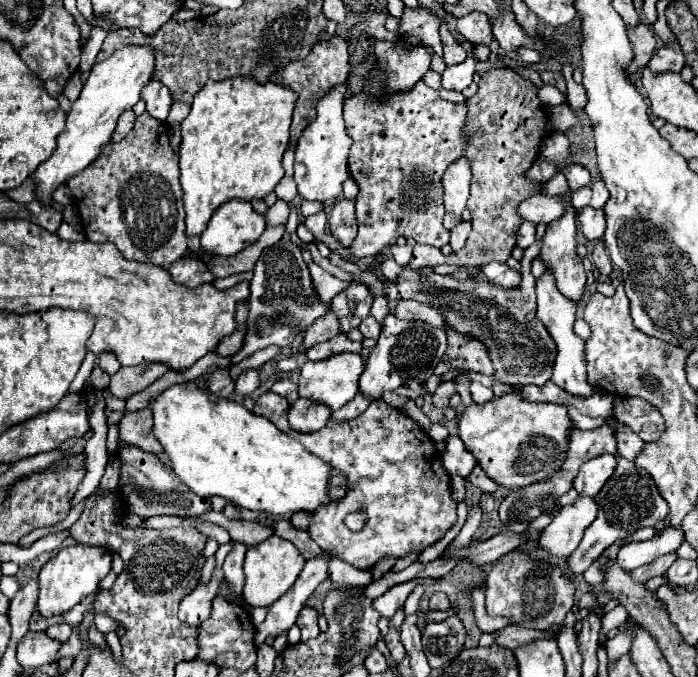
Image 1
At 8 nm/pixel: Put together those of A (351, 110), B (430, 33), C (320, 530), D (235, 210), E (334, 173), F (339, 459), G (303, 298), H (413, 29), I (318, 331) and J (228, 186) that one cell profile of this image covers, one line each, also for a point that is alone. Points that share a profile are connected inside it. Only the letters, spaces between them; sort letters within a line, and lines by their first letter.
A
B H
C F
D
E
G
I
J

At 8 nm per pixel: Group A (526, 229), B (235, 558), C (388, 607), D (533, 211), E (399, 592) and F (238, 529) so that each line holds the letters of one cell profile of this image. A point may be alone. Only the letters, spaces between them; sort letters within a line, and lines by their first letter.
A
B
C E
D
F

